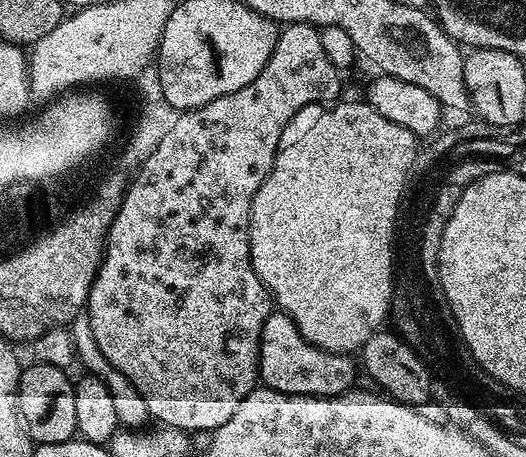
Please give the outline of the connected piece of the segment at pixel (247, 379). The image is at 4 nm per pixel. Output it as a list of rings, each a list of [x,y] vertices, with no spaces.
[[[288,24],[278,33],[278,41],[260,74],[248,82],[248,86],[240,86],[232,94],[224,94],[212,102],[208,102],[199,108],[191,108],[183,111],[174,120],[170,129],[163,131],[158,137],[156,150],[149,155],[148,160],[139,166],[133,173],[126,189],[126,195],[122,198],[122,205],[112,222],[110,231],[106,233],[106,246],[102,253],[102,264],[98,267],[96,278],[90,287],[90,293],[86,299],[84,313],[91,323],[92,335],[100,348],[100,353],[116,368],[120,370],[132,386],[139,391],[140,397],[147,404],[149,415],[159,425],[168,428],[178,428],[187,434],[194,432],[213,433],[215,428],[224,426],[232,414],[240,407],[240,402],[248,398],[248,394],[254,391],[259,383],[258,374],[258,347],[264,330],[264,322],[272,311],[270,292],[260,282],[256,270],[252,270],[250,261],[250,211],[252,210],[252,198],[256,190],[264,182],[266,175],[274,165],[274,155],[280,146],[280,134],[288,122],[304,106],[319,102],[334,102],[339,99],[338,91],[342,88],[340,69],[328,62],[328,54],[324,54],[322,34],[312,24]]]

